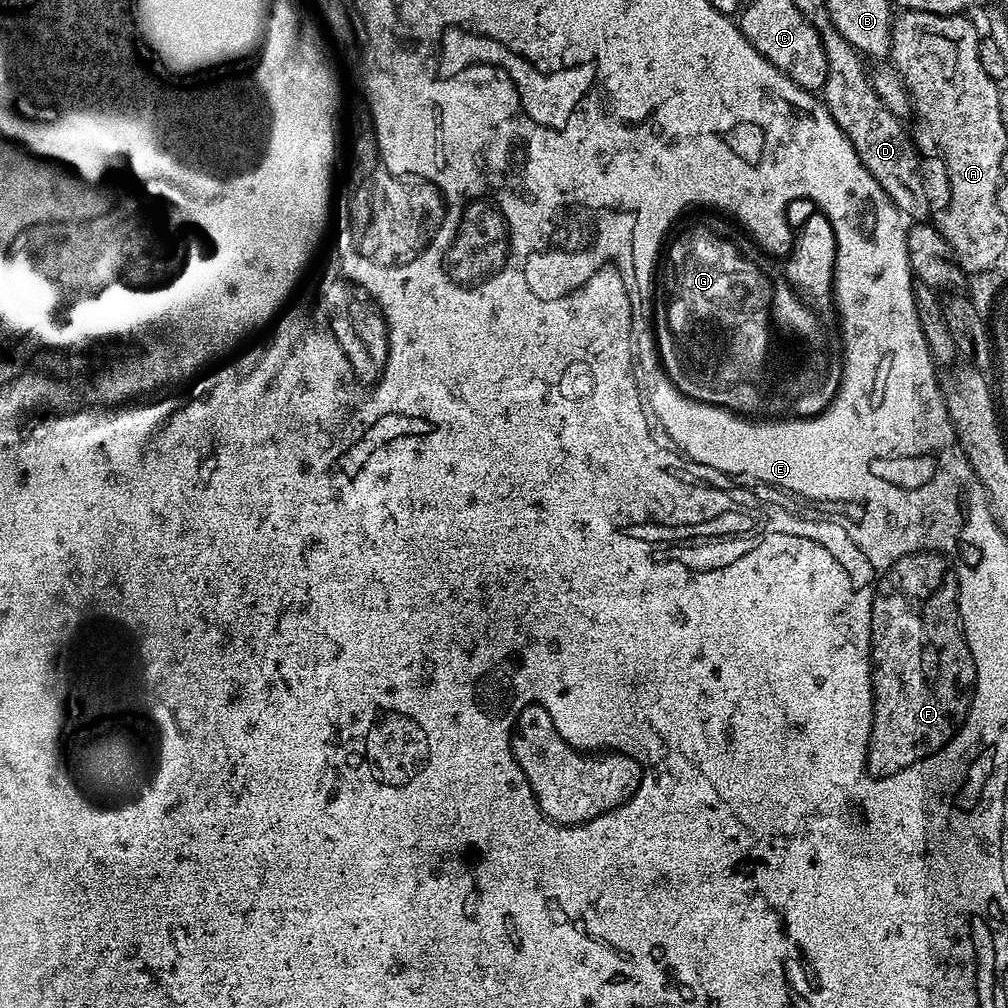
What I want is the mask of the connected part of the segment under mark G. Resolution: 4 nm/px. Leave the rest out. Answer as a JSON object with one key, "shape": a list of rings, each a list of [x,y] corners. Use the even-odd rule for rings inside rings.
{"shape":[[[688,200],[684,208],[676,208],[676,216],[672,216],[672,220],[664,224],[664,232],[660,232],[660,240],[656,240],[656,253],[652,256],[652,273],[650,273],[648,284],[648,309],[644,313],[648,316],[648,332],[652,335],[652,352],[656,352],[656,368],[660,368],[660,376],[664,376],[668,384],[672,384],[672,392],[676,392],[680,400],[688,400],[688,404],[696,404],[696,408],[712,408],[712,412],[720,412],[720,416],[728,414],[728,420],[736,420],[736,424],[744,424],[744,428],[784,428],[784,424],[812,424],[812,416],[824,420],[824,416],[828,416],[828,412],[836,408],[836,400],[840,400],[840,392],[844,392],[844,380],[848,380],[848,347],[844,345],[844,334],[840,330],[840,312],[836,308],[840,305],[840,295],[838,295],[840,293],[840,287],[838,287],[840,256],[838,256],[838,270],[832,266],[832,280],[828,280],[828,308],[816,308],[816,304],[808,304],[808,300],[804,300],[804,292],[796,288],[796,282],[792,280],[792,272],[788,272],[788,268],[792,268],[792,252],[787,252],[785,256],[775,256],[765,252],[760,247],[760,236],[756,236],[756,232],[752,232],[752,228],[748,228],[748,224],[744,224],[744,220],[740,220],[740,215],[732,212],[732,208],[724,208],[724,204],[712,204],[712,200]]]}

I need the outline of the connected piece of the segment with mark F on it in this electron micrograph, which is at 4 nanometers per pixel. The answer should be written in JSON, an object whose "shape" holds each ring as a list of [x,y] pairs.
{"shape":[[[915,552],[898,558],[894,566],[876,581],[872,594],[872,679],[878,682],[878,744],[884,751],[884,764],[888,770],[908,770],[920,760],[932,756],[956,733],[956,729],[968,717],[968,707],[972,705],[972,690],[976,686],[976,667],[968,644],[960,626],[960,589],[956,587],[956,573],[946,556],[939,552]]]}

